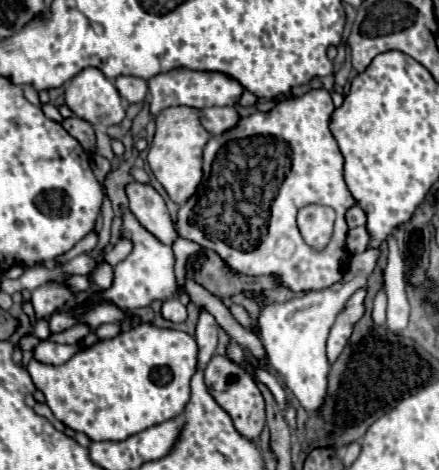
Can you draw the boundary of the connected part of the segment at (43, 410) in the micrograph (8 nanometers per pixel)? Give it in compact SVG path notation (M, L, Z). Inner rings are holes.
M37 402L34 406L34 411L38 415L45 417L58 431L64 432L65 425L54 417L52 411L46 403Z

